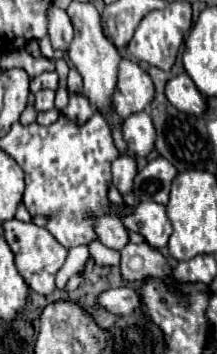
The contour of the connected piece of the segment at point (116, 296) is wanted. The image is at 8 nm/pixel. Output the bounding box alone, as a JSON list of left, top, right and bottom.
[98,287,142,315]

